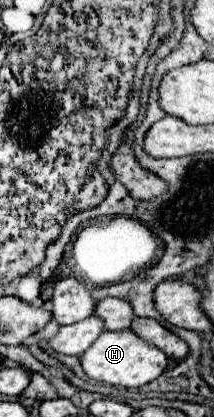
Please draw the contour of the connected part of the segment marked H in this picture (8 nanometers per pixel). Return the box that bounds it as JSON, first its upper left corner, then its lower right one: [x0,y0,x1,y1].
[81,330,169,388]

